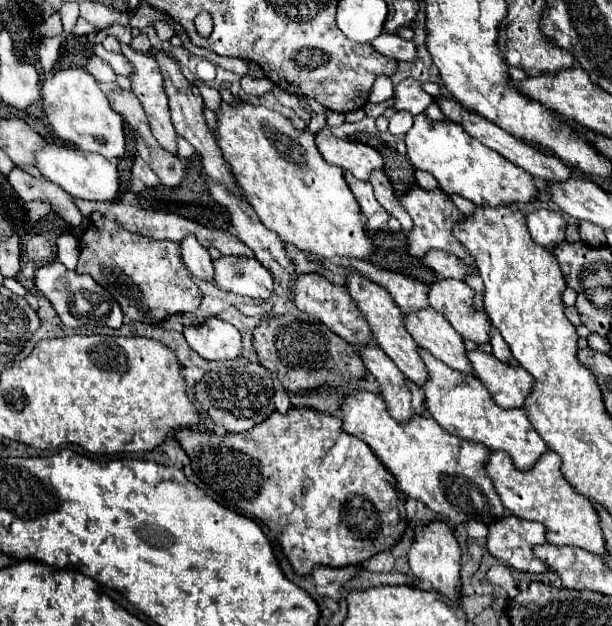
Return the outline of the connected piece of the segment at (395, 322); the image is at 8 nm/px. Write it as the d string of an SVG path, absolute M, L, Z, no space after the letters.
M353 272L353 276L347 276L347 282L345 282L345 288L349 290L353 302L357 304L359 312L363 312L363 318L367 320L369 328L371 328L371 334L375 336L379 348L395 362L395 366L407 376L411 378L415 384L423 386L425 382L425 364L421 362L419 354L417 354L417 342L411 338L411 334L405 330L403 326L403 312L401 308L393 302L393 298L389 296L389 292L385 292L385 288L381 288L379 284L373 284L369 282L369 278L361 276L359 272Z

